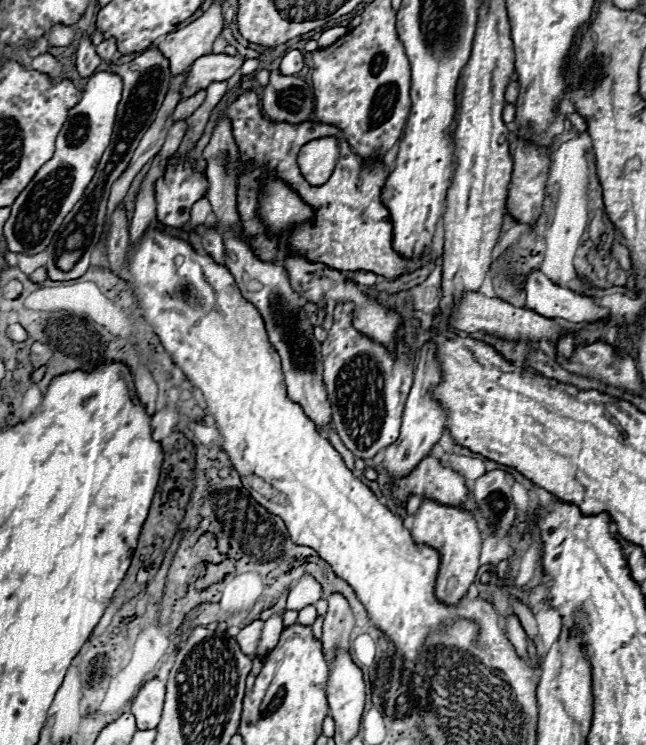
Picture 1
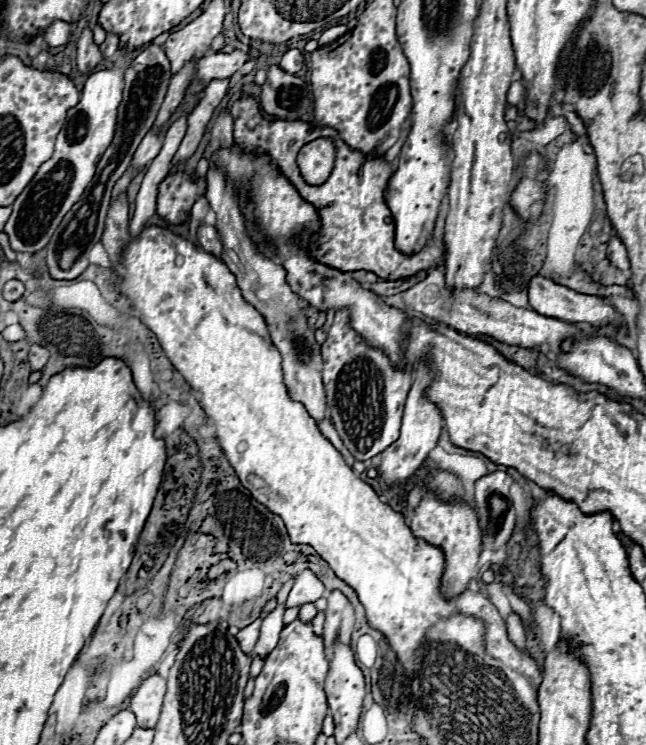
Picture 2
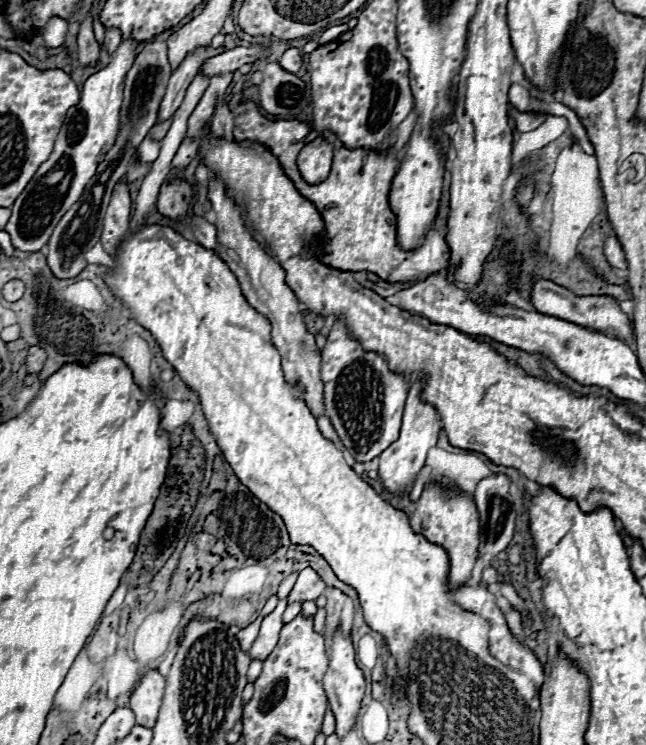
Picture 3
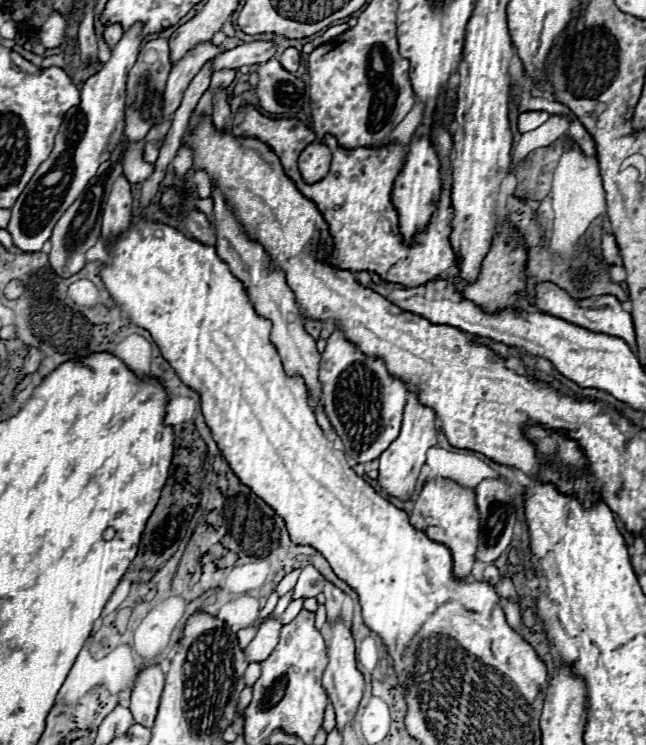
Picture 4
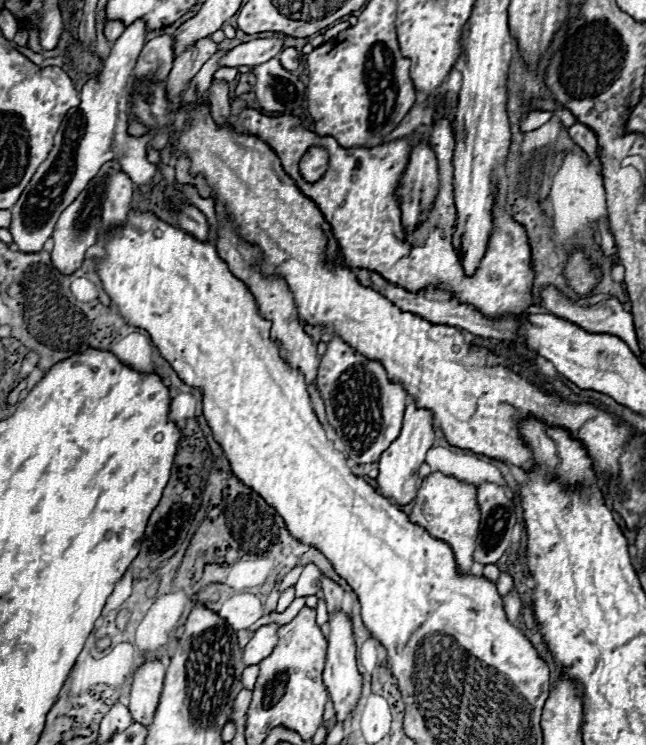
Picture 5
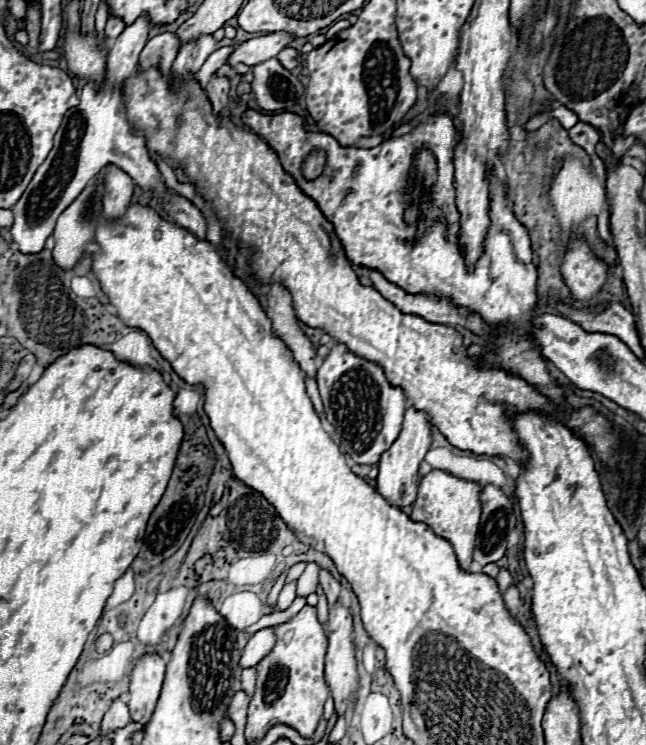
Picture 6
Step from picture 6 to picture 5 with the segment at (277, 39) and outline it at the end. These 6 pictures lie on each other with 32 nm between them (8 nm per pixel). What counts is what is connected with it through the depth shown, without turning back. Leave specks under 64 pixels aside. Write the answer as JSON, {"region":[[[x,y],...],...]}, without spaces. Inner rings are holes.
{"region":[[[260,38],[244,42],[232,50],[228,50],[226,56],[220,58],[220,68],[238,68],[238,66],[256,66],[264,60],[274,58],[280,52],[282,38]]]}

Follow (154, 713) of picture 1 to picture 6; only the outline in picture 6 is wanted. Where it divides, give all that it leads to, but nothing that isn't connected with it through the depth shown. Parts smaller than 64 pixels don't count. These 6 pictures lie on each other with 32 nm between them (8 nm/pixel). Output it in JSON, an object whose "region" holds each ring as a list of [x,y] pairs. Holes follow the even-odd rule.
{"region":[[[144,654],[134,670],[130,680],[130,716],[134,722],[148,724],[152,718],[152,712],[156,708],[162,682],[164,682],[166,664],[158,654]]]}

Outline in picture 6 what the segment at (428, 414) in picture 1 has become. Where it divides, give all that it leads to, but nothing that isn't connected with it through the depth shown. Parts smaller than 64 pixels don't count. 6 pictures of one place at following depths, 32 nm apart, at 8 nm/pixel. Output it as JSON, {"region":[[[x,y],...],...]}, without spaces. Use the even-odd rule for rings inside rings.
{"region":[[[408,406],[406,414],[404,414],[404,424],[402,424],[402,432],[400,436],[394,440],[394,444],[382,454],[378,466],[380,466],[380,474],[376,478],[376,490],[392,504],[392,506],[410,506],[416,500],[416,492],[418,492],[418,466],[424,460],[428,448],[432,444],[432,424],[430,424],[430,416],[422,410],[416,410],[414,406]]]}

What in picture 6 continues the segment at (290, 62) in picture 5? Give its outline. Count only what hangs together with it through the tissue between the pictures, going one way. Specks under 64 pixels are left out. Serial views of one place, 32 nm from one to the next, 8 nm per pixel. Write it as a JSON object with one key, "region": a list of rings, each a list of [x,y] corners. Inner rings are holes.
{"region":[[[284,48],[276,58],[280,60],[280,64],[284,64],[284,68],[288,68],[288,70],[292,70],[292,68],[296,68],[298,66],[298,62],[296,62],[296,56],[298,56],[298,52],[294,50],[294,48]]]}

